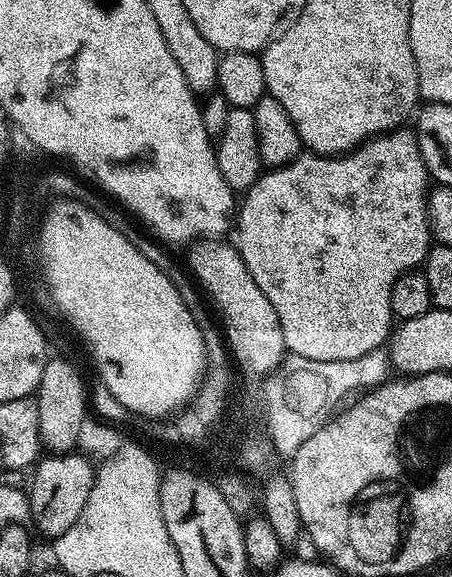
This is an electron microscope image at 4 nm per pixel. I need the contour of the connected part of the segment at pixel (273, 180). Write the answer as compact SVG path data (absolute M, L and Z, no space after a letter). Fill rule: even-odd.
M402 125L394 130L374 135L365 140L359 147L343 155L315 155L302 153L296 159L281 167L266 170L257 178L255 185L244 192L239 210L235 215L235 246L243 257L251 277L255 277L255 285L263 289L263 297L271 301L275 313L279 317L279 325L283 329L286 348L293 355L307 357L311 361L351 361L351 357L363 357L363 353L371 353L371 349L382 346L391 335L394 326L391 309L391 289L395 283L409 271L416 271L425 262L431 246L429 224L429 197L431 180L429 170L425 168L423 157L419 153L419 141L408 126Z

